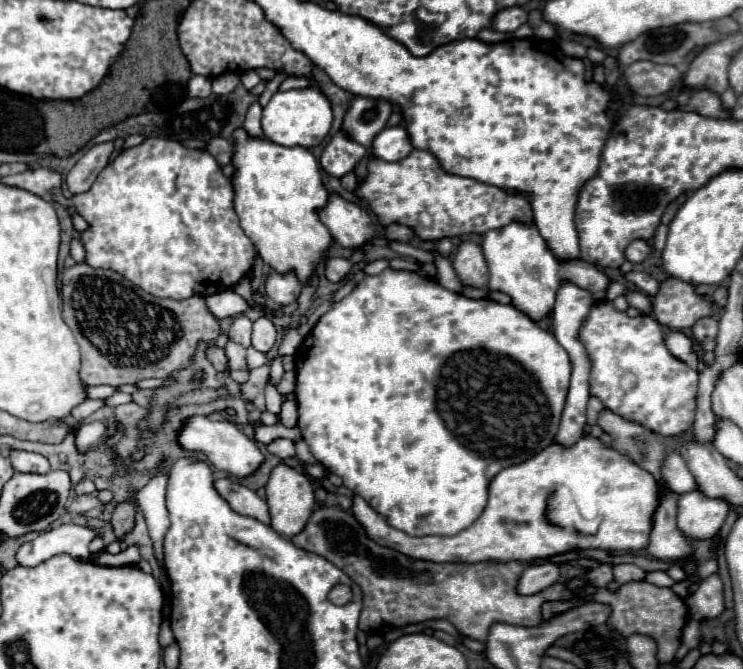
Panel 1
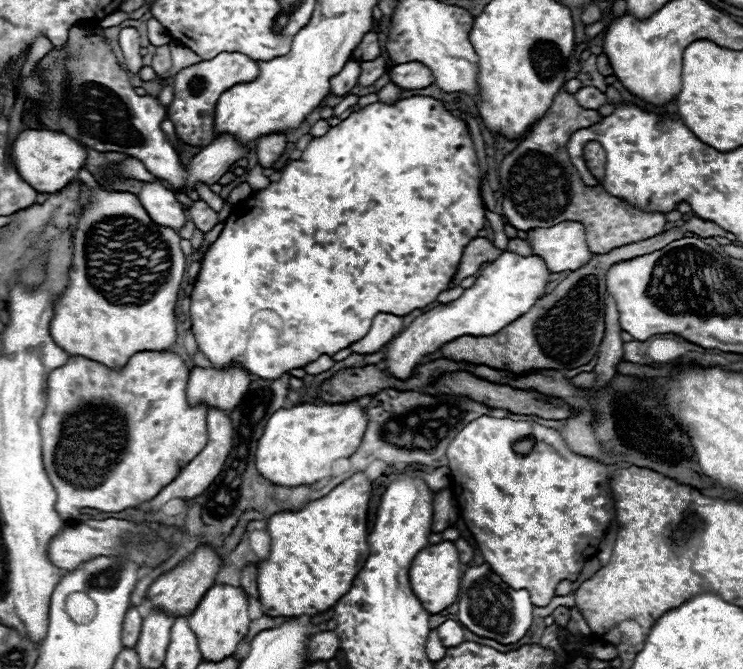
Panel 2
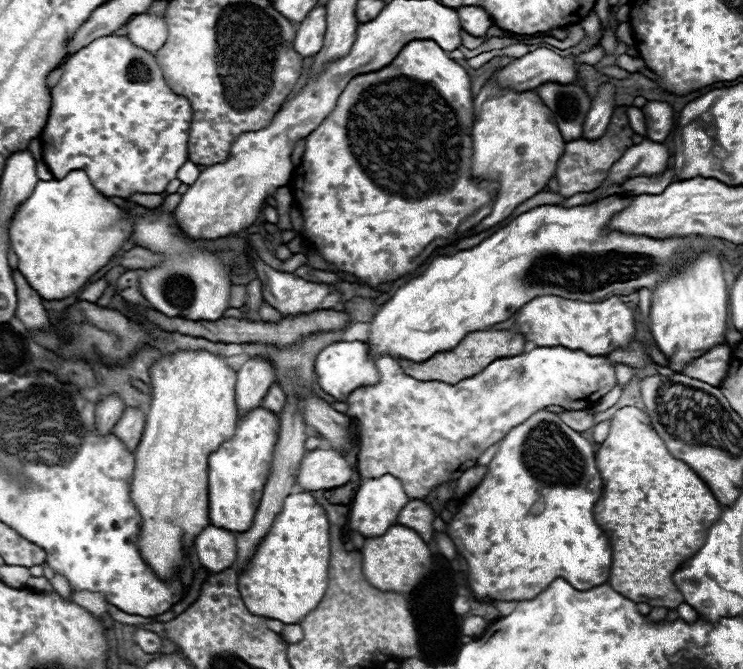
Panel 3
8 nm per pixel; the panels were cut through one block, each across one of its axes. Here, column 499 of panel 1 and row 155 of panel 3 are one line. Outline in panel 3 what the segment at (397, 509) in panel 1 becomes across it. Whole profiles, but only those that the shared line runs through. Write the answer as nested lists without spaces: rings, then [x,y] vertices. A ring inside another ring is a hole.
[[[412,40],[382,70],[360,74],[360,76],[352,78],[346,86],[346,90],[340,94],[334,112],[314,132],[308,134],[302,162],[294,170],[290,184],[288,184],[294,194],[294,200],[298,204],[298,210],[302,212],[304,242],[314,246],[316,252],[328,264],[332,264],[340,272],[352,274],[356,280],[360,280],[362,284],[368,284],[372,288],[376,288],[380,284],[394,282],[400,276],[418,270],[434,254],[434,250],[438,246],[450,244],[452,240],[460,238],[466,230],[476,226],[478,220],[482,220],[490,212],[490,204],[500,190],[498,182],[492,182],[492,180],[482,182],[478,178],[472,178],[472,174],[470,174],[472,124],[474,124],[474,100],[472,100],[472,90],[470,90],[470,76],[466,74],[466,70],[460,64],[456,64],[452,58],[448,58],[448,54],[434,40]]]

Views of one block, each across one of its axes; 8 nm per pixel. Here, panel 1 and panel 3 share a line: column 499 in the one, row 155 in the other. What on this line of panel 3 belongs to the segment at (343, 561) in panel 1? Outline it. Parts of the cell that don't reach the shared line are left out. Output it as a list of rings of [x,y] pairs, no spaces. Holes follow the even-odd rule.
[[[620,106],[620,108],[614,110],[612,120],[610,120],[610,124],[608,124],[608,128],[606,128],[606,132],[604,132],[602,138],[598,138],[598,140],[586,140],[586,138],[582,136],[582,138],[578,138],[578,140],[566,142],[566,150],[564,150],[564,154],[560,156],[558,168],[556,168],[556,180],[558,180],[558,184],[560,184],[560,190],[558,190],[558,192],[560,192],[564,198],[570,198],[570,196],[574,196],[574,194],[590,192],[590,190],[594,190],[596,186],[600,186],[606,176],[592,176],[592,174],[606,174],[606,172],[612,168],[612,164],[614,164],[630,146],[634,146],[632,136],[634,136],[634,132],[632,132],[632,128],[630,128],[630,124],[628,124],[626,106]]]

